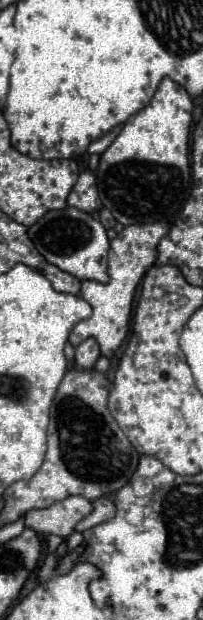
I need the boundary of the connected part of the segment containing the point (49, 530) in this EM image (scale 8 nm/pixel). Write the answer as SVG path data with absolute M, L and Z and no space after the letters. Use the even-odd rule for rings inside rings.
M80 495L62 499L46 509L32 509L26 513L26 525L32 527L38 533L46 535L58 535L62 539L68 539L68 527L70 533L74 527L92 513L92 501L84 499Z

